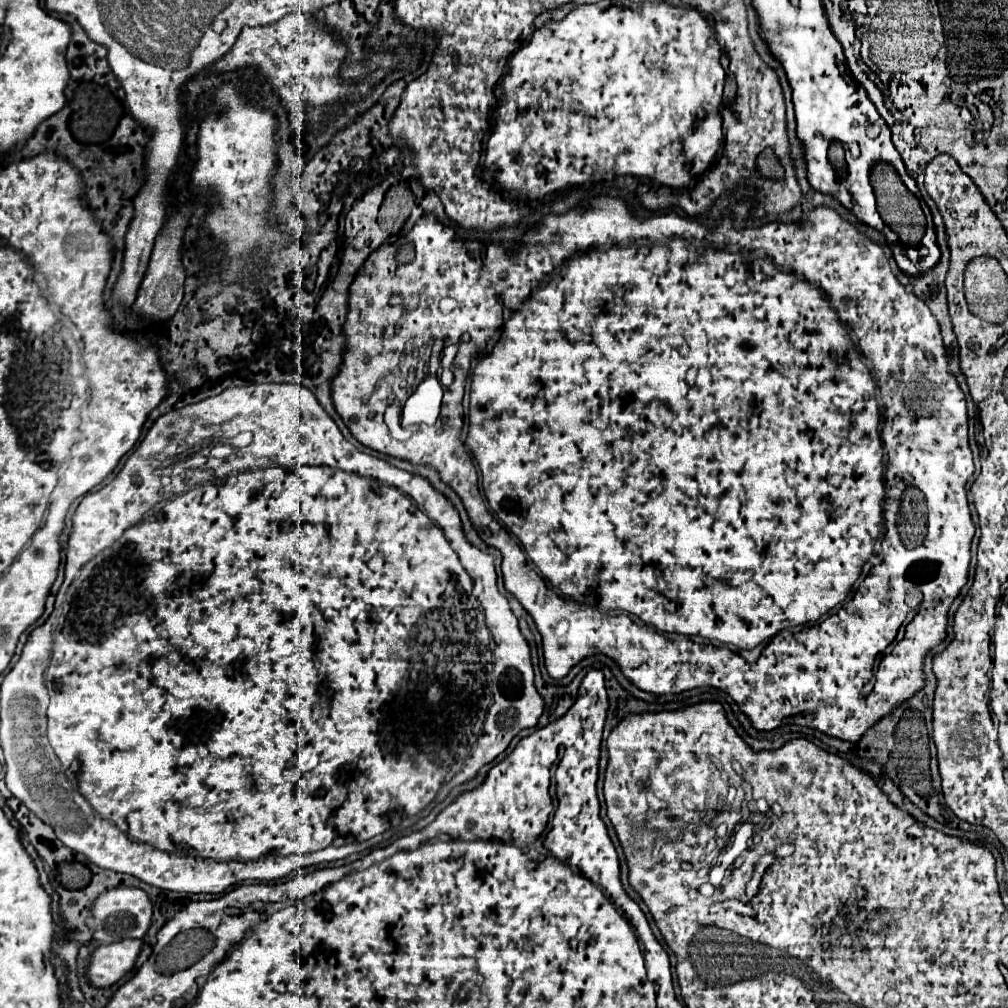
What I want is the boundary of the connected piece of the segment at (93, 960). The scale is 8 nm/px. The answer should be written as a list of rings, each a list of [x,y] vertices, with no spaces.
[[[124,939],[110,945],[100,945],[90,957],[88,977],[92,985],[110,987],[120,981],[126,973],[132,971],[140,949],[140,939]]]

